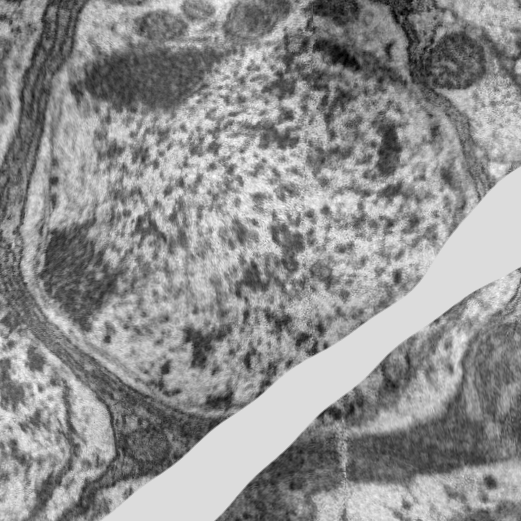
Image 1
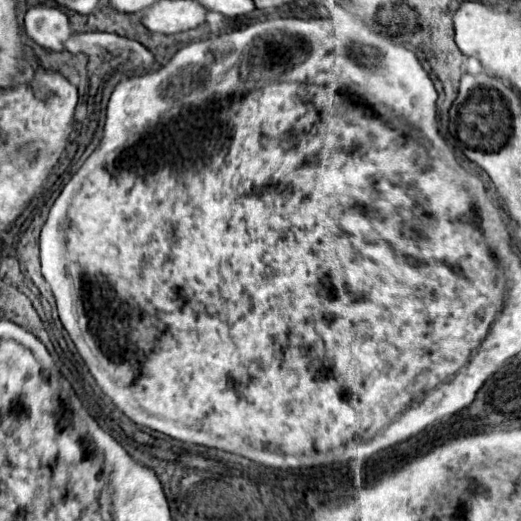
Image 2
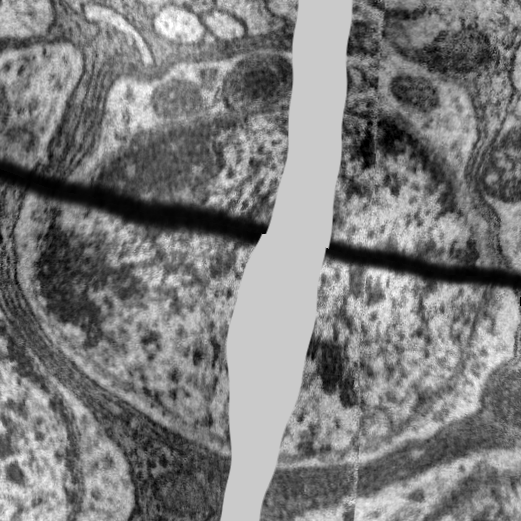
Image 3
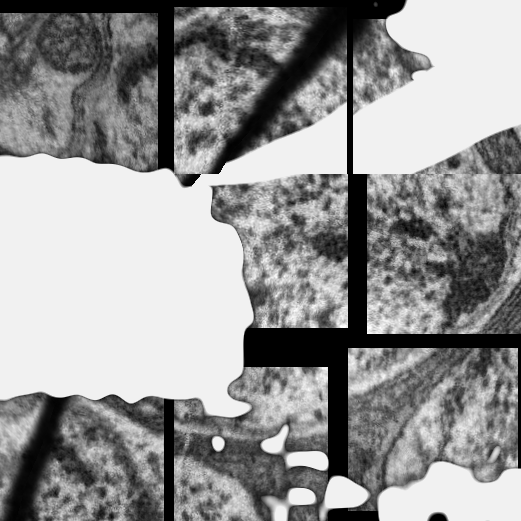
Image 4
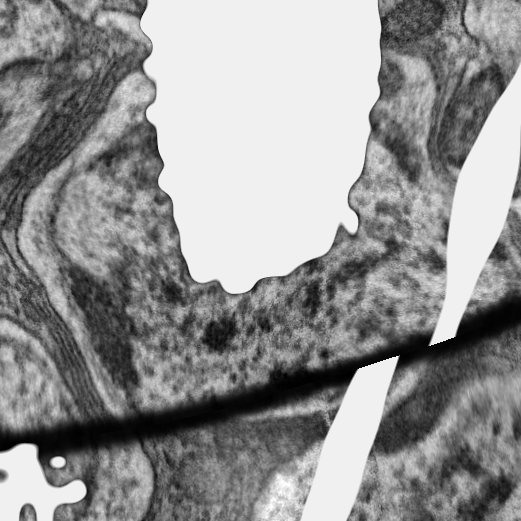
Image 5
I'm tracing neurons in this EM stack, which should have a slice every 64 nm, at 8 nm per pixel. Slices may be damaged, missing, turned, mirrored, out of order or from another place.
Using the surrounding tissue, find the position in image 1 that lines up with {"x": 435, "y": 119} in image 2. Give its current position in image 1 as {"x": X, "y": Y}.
{"x": 408, "y": 63}

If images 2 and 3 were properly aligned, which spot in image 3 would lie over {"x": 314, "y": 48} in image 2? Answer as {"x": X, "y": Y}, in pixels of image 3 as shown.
{"x": 353, "y": 80}

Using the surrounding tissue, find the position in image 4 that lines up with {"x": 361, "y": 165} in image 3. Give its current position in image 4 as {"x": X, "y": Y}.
{"x": 249, "y": 76}

